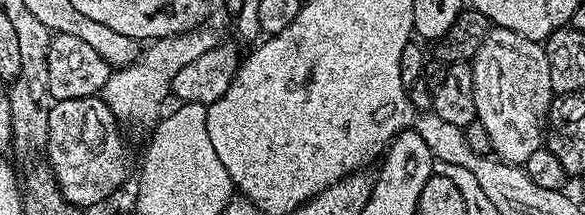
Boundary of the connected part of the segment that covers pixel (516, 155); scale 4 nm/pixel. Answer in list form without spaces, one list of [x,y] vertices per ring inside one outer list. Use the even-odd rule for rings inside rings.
[[[494,26],[480,44],[470,71],[476,96],[476,121],[484,124],[491,151],[501,161],[524,164],[532,152],[543,149],[550,103],[556,97],[545,45],[528,40],[503,26]]]

